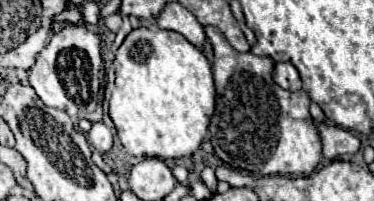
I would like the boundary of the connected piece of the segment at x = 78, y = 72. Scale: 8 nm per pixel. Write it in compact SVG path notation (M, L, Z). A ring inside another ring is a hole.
M67 23L59 33L53 33L33 67L27 69L27 79L47 107L61 109L73 119L89 119L91 123L101 121L105 93L101 41L99 35L89 31L83 23Z

